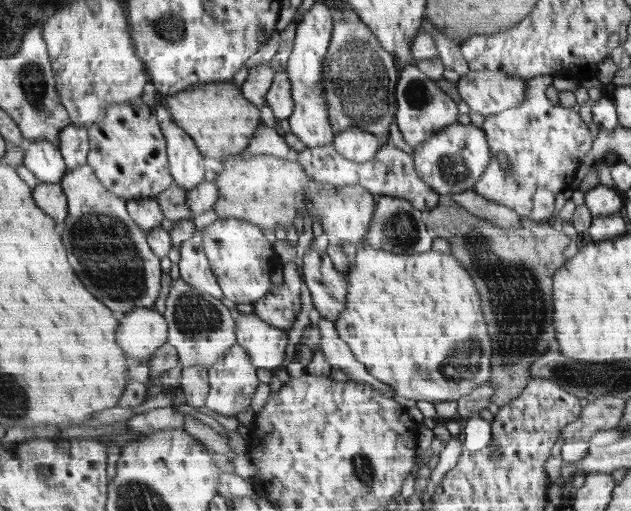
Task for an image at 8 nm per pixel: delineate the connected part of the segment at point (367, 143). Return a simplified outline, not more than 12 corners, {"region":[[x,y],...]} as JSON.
{"region":[[352,127],[337,132],[335,148],[347,159],[375,158],[382,136]]}

